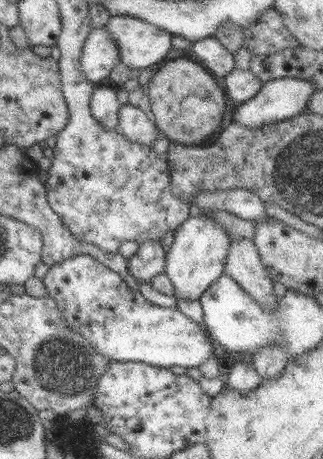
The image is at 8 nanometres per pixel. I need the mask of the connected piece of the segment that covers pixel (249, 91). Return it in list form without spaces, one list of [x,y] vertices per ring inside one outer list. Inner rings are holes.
[[[235,66],[220,79],[229,101],[236,105],[249,101],[262,87],[263,82],[251,70]]]

